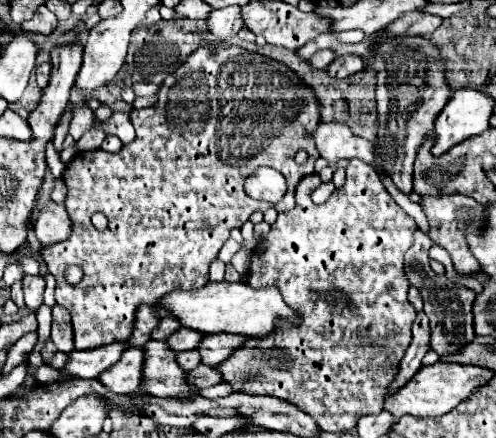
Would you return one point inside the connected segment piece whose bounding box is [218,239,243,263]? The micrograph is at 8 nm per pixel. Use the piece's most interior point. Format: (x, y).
(231, 246)

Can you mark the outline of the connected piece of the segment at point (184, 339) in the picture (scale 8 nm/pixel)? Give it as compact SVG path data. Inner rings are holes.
M178 329L176 333L172 333L168 339L166 339L166 343L168 343L168 347L172 349L172 351L188 351L188 349L194 349L196 345L198 345L198 339L200 339L202 335L194 335L194 331L182 331L182 329Z

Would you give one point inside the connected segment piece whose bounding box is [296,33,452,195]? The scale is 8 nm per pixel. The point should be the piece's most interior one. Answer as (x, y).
(411, 91)

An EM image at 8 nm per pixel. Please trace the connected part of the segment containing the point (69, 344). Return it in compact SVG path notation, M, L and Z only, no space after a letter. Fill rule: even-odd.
M54 305L52 307L52 343L56 345L58 351L70 353L74 349L74 331L72 331L72 321L70 313L64 307Z

